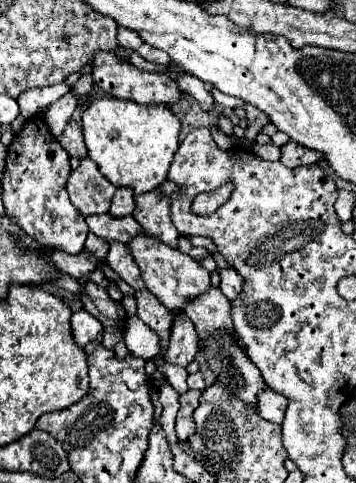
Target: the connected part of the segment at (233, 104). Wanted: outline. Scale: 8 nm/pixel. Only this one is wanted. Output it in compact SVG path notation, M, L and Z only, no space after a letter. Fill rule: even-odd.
M212 88L210 92L212 92L214 100L216 100L220 106L224 106L224 108L242 108L242 106L244 106L244 102L242 102L242 100L232 98L232 96L226 96L226 94L222 94L222 92L220 92L220 90L216 90L216 88Z

